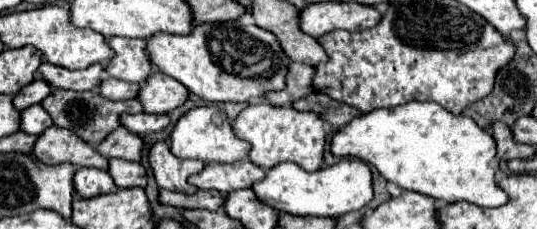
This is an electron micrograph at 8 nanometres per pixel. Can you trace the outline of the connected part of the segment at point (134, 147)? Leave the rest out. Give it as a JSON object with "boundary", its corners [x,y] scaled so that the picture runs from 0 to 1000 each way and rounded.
{"boundary":[[[229,550],[210,568],[181,638],[181,664],[196,690],[229,690],[229,699],[244,699],[244,707],[259,707],[263,655],[266,655],[263,603],[251,585],[240,585],[236,559],[229,559]]]}

